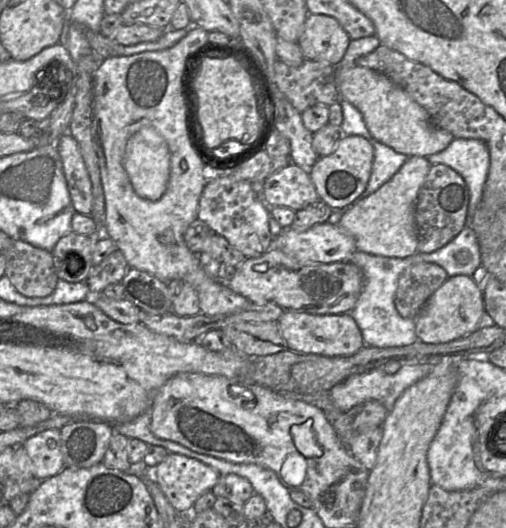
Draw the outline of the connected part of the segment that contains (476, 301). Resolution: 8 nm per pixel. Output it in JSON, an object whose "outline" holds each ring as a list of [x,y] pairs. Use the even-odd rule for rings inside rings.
{"outline":[[[466,275],[448,277],[428,299],[415,319],[415,333],[424,343],[445,343],[483,327],[484,301],[477,280]]]}

